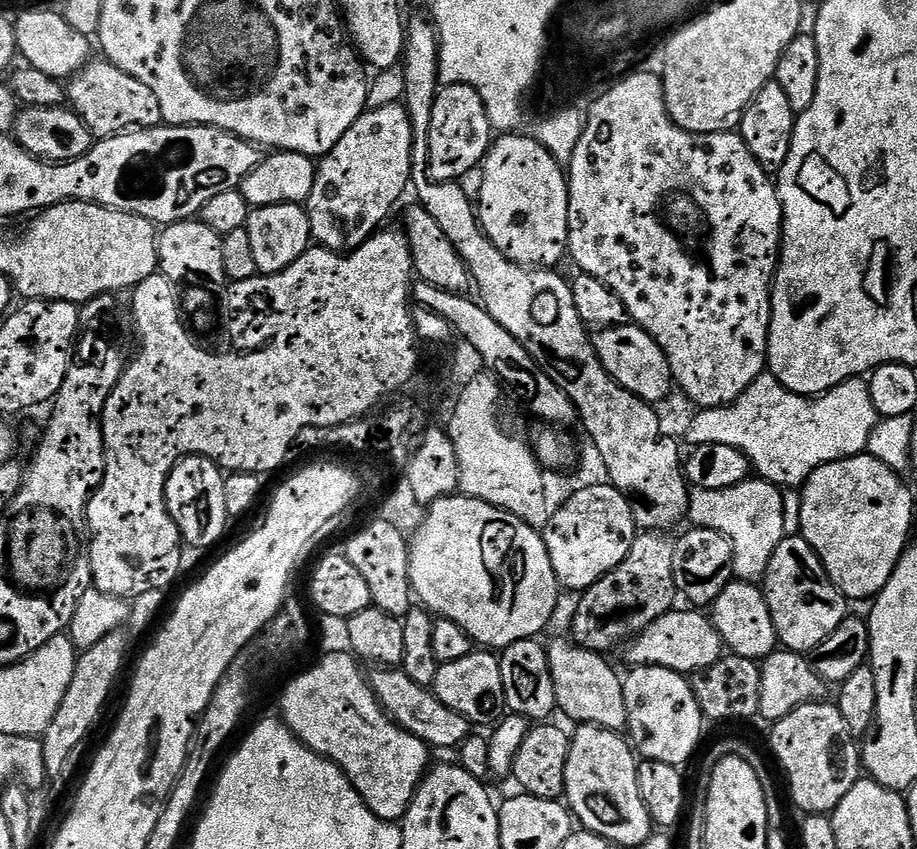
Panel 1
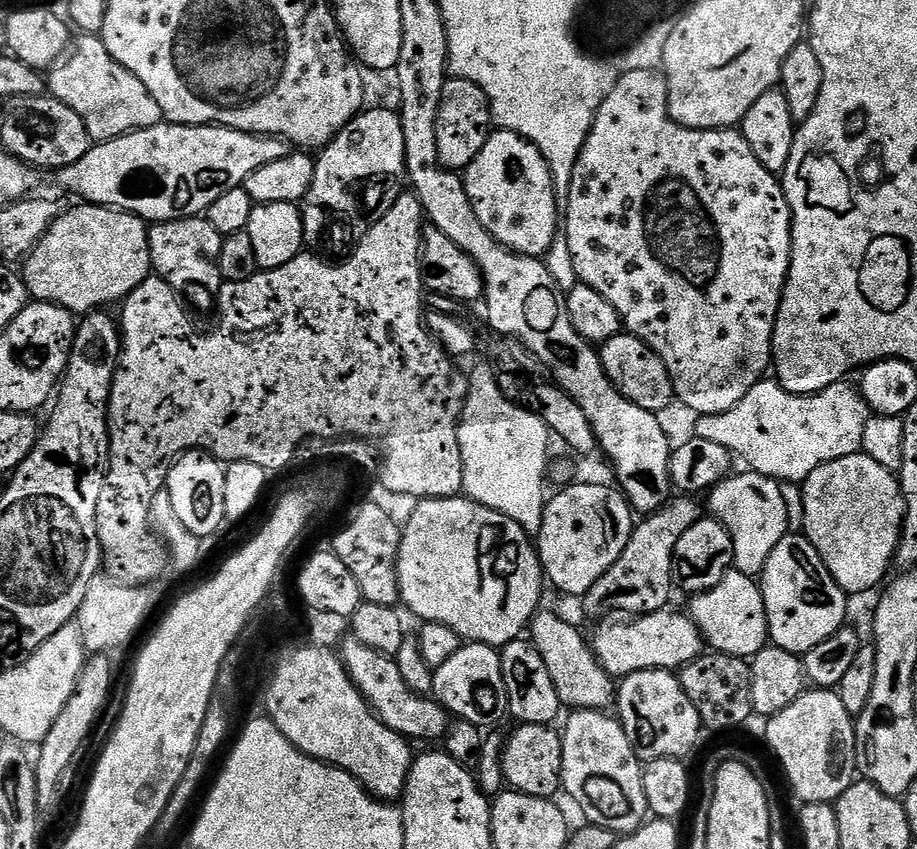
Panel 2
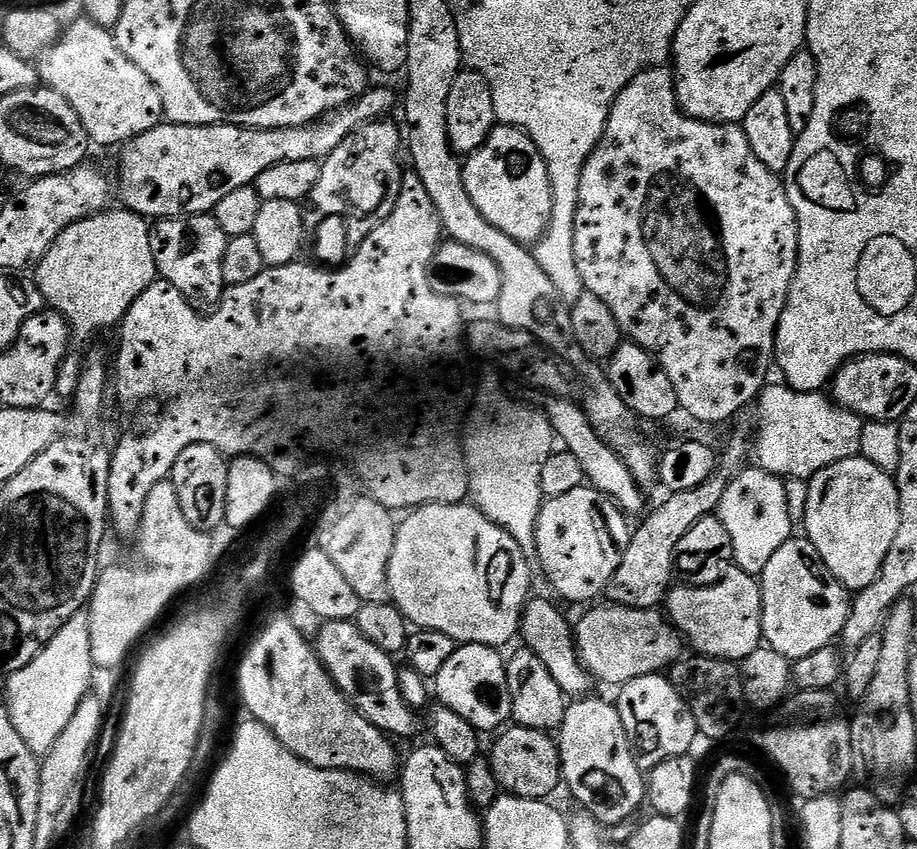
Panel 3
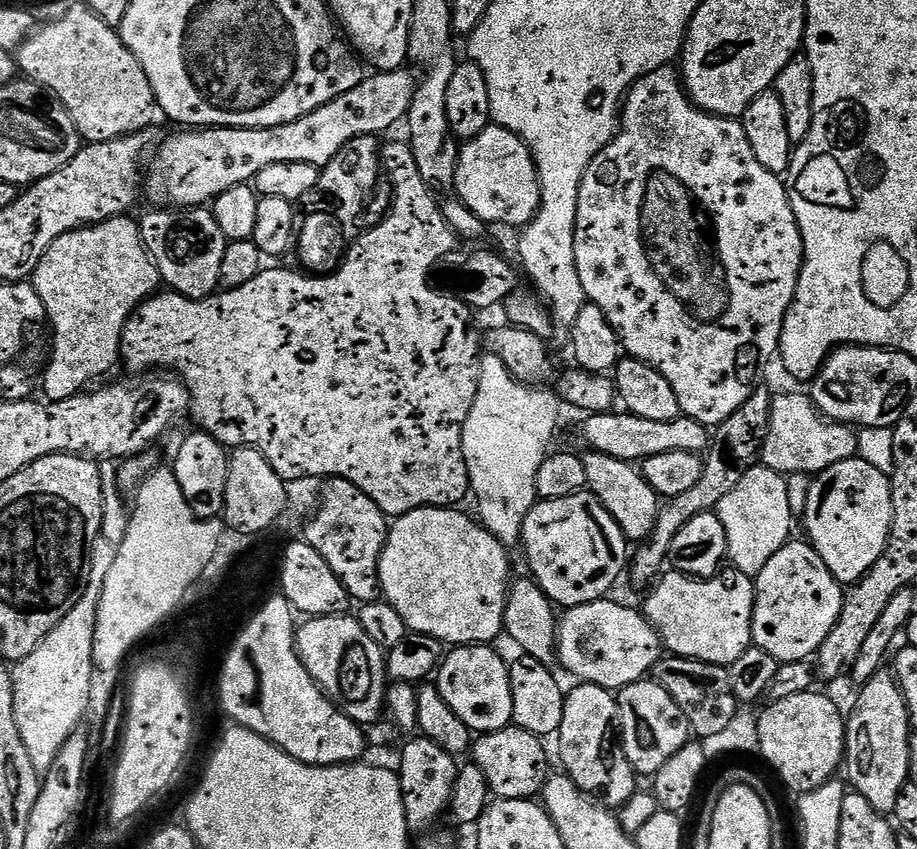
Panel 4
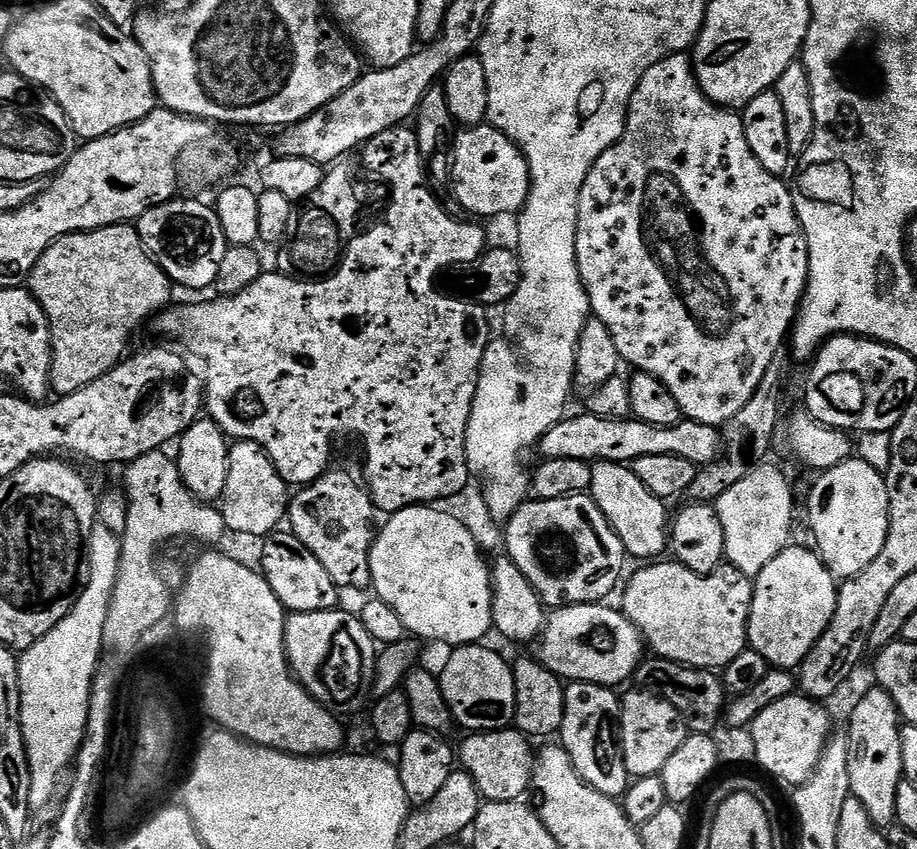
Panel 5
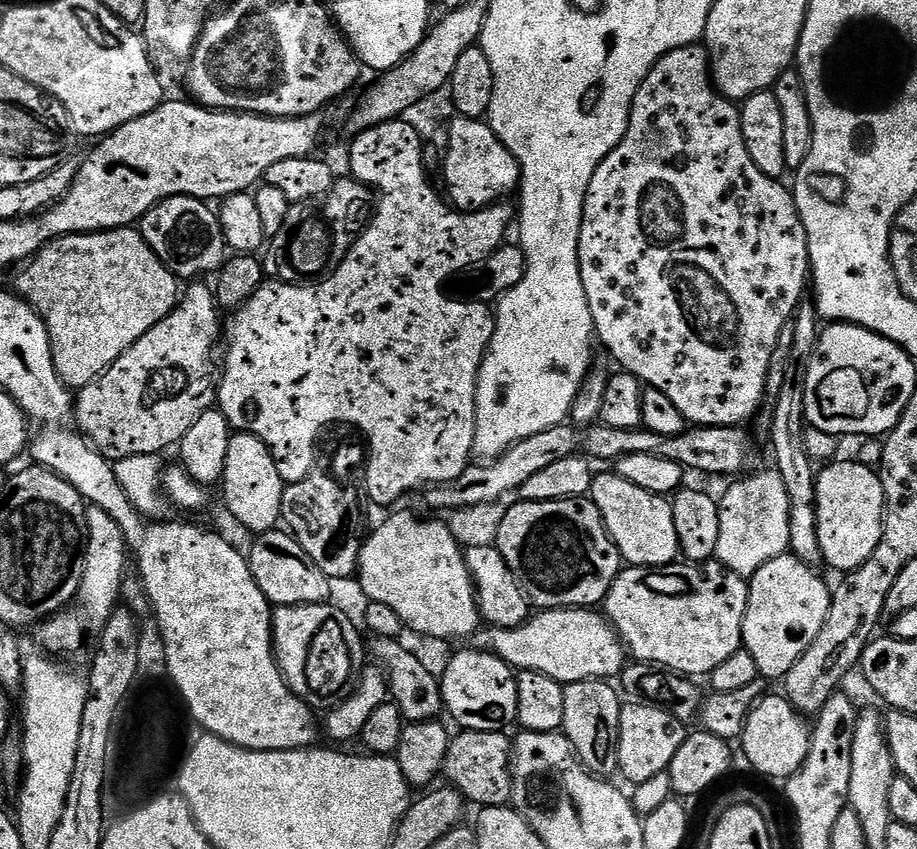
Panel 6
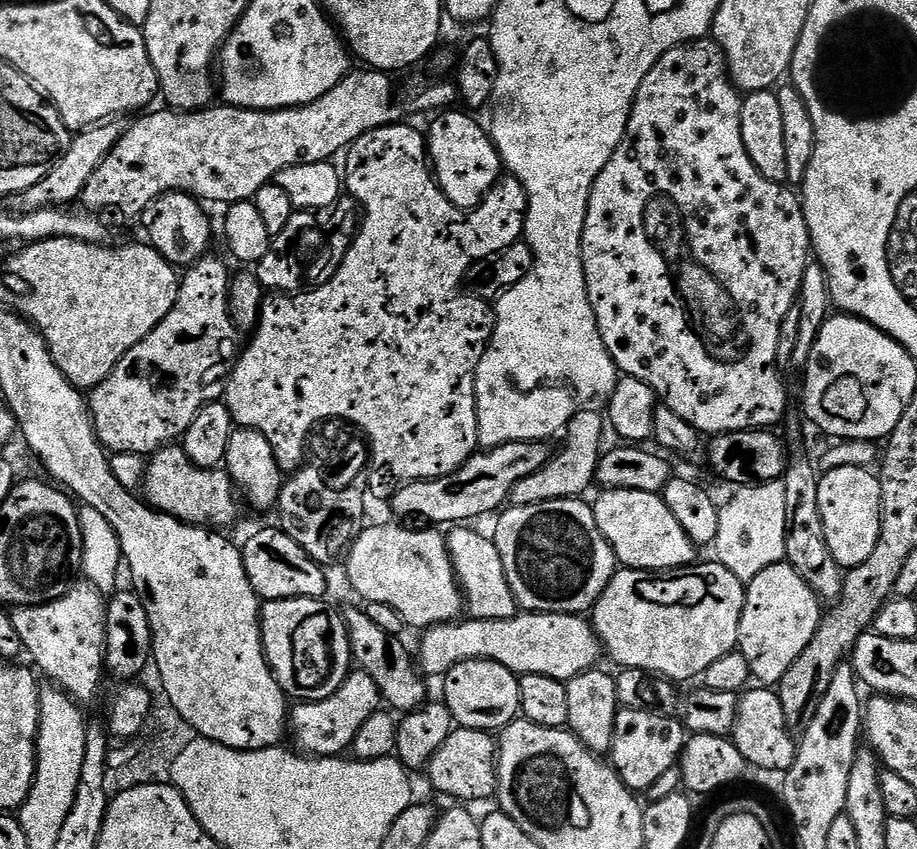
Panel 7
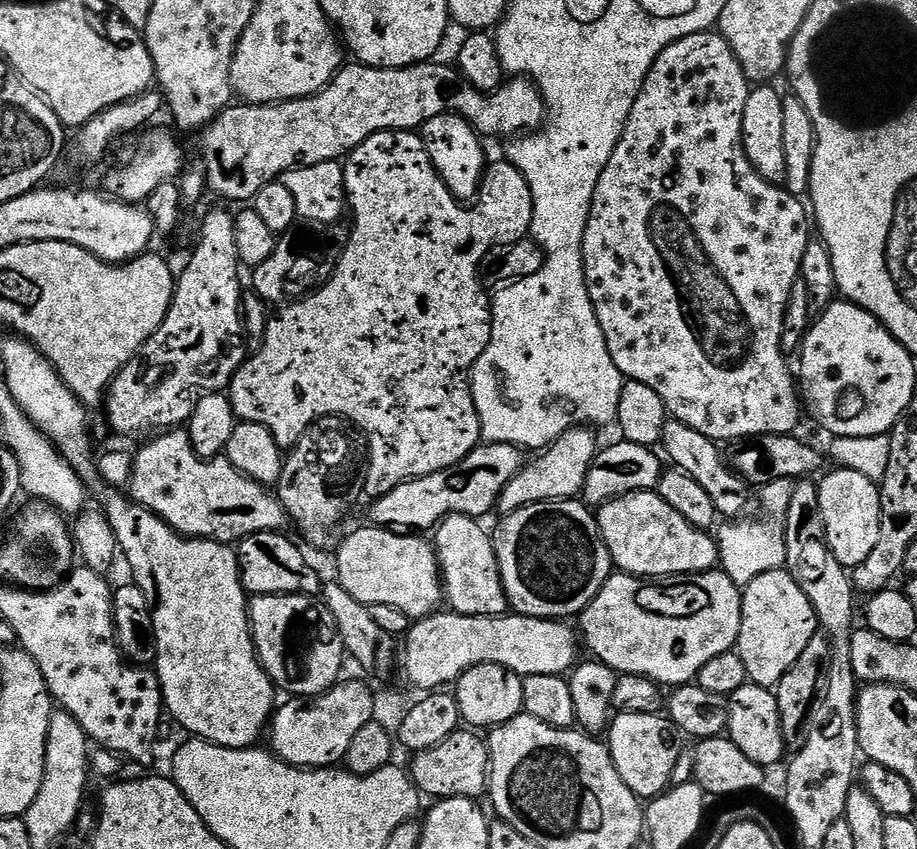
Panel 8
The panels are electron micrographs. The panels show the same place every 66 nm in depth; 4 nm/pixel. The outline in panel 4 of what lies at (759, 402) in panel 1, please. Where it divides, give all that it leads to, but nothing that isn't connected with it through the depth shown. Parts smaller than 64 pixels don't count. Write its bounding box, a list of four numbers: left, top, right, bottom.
[761,394,858,476]

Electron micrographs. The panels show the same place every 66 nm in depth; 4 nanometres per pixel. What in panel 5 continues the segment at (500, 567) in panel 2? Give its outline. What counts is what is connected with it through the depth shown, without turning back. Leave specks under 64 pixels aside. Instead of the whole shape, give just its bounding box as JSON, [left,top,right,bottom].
[370,504,493,646]

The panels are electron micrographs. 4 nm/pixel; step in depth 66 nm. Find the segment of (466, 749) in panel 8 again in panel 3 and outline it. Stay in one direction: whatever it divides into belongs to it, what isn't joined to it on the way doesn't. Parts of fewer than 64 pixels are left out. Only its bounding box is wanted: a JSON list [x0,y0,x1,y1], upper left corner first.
[490,726,561,800]

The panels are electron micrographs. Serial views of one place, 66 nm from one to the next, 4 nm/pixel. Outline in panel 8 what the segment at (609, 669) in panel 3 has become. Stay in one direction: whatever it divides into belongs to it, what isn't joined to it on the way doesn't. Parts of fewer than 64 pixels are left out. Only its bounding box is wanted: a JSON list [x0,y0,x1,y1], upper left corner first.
[402,610,578,690]

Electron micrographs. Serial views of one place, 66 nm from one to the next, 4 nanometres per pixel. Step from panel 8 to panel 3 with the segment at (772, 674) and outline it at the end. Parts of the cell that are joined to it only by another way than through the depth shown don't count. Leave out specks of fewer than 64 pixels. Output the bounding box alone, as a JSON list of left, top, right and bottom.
[760,538,850,661]

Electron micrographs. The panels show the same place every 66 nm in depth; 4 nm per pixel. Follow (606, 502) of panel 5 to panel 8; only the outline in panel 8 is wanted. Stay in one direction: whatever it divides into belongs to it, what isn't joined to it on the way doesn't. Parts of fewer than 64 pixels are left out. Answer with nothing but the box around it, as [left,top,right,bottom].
[595,491,717,576]

